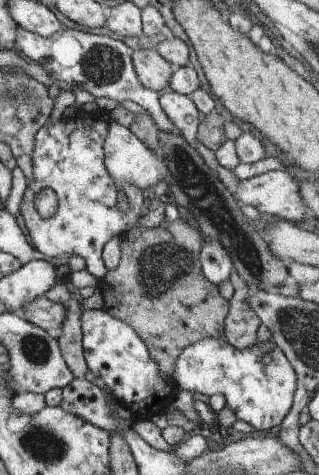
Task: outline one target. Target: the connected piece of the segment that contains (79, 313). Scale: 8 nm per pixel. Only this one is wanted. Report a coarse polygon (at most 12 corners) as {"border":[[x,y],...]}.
{"border":[[66,303],[66,319],[55,335],[74,378],[84,377],[83,305]]}

